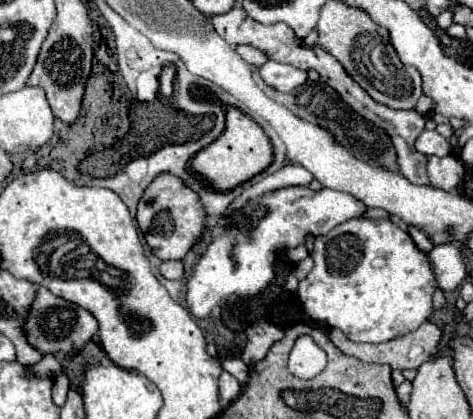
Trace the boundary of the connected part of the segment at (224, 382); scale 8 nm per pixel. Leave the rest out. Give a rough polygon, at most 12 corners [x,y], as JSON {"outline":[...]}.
{"outline":[[222,371],[218,379],[220,399],[234,401],[242,391],[234,375]]}

